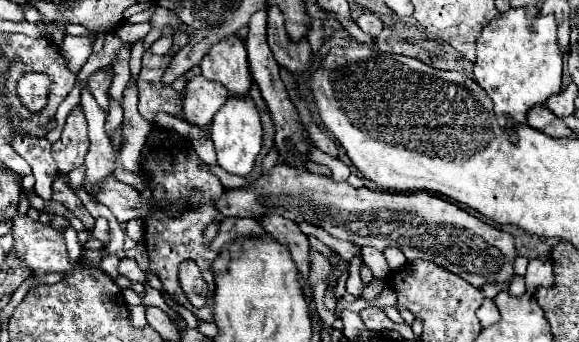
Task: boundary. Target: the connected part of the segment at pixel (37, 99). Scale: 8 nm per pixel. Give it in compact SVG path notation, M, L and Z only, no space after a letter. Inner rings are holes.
M27 73L17 83L17 95L31 113L41 113L47 105L51 79L45 73Z

